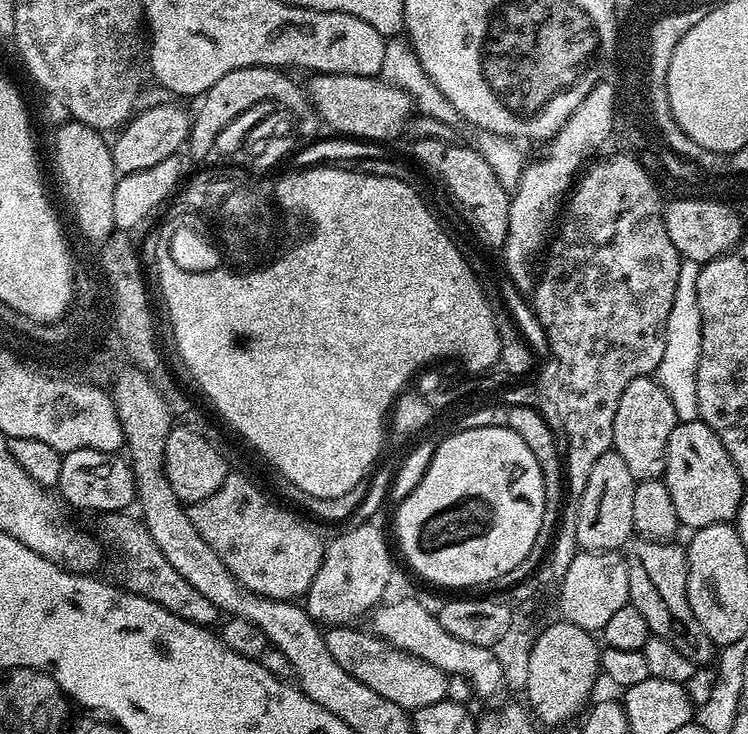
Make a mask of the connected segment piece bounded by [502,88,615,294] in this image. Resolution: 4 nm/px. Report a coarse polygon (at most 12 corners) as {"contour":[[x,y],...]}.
{"contour":[[612,88],[590,90],[525,163],[511,193],[504,268],[534,287],[574,177],[597,155],[614,111]]}

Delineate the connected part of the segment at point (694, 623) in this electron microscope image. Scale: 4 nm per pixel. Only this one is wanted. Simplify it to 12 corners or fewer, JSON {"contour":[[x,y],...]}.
{"contour":[[641,539],[630,603],[697,666],[718,648],[690,610],[687,551]]}

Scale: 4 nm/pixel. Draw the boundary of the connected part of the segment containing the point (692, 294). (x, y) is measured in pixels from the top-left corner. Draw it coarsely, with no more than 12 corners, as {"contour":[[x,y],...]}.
{"contour":[[681,259],[654,378],[677,421],[695,420],[702,265]]}

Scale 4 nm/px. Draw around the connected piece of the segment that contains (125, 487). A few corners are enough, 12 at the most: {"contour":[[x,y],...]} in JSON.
{"contour":[[74,450],[62,456],[65,505],[123,512],[136,477],[123,455]]}

